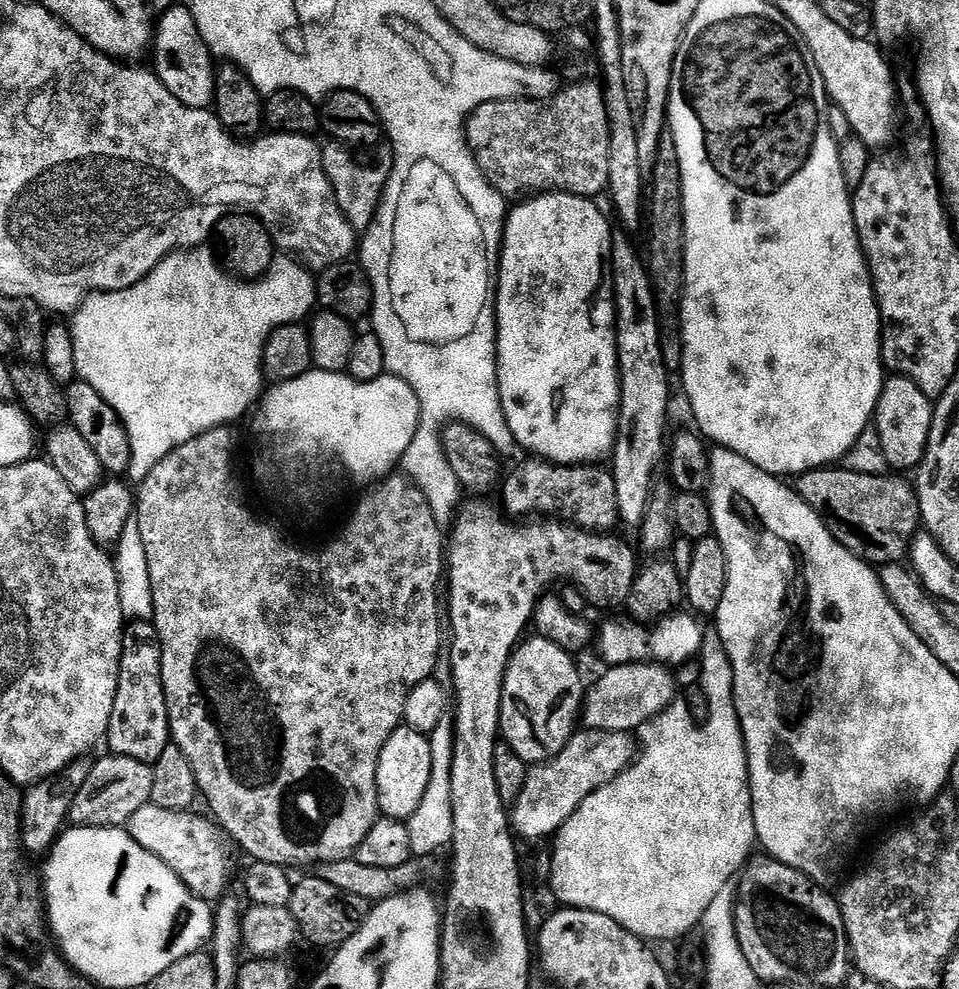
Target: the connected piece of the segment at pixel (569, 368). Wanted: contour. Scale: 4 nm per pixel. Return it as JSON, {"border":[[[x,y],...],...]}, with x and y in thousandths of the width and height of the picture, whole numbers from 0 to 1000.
{"border":[[[568,194],[566,196],[556,197],[554,200],[546,200],[541,203],[538,211],[529,215],[526,230],[523,232],[523,250],[521,252],[519,264],[519,278],[515,283],[515,304],[517,312],[517,388],[521,392],[521,410],[526,416],[526,421],[530,425],[530,433],[536,439],[538,449],[546,452],[547,458],[556,462],[564,463],[578,469],[607,469],[610,471],[621,469],[624,465],[630,464],[637,458],[641,450],[642,422],[647,406],[647,386],[645,386],[645,364],[643,362],[642,350],[642,309],[640,307],[640,289],[638,287],[638,253],[640,242],[638,243],[638,231],[634,228],[634,222],[630,219],[628,211],[621,207],[614,199],[596,198],[592,194]]]}

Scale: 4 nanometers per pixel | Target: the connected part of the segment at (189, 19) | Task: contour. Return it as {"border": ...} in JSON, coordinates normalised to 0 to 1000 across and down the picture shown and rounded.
{"border":[[[184,2],[168,14],[161,28],[161,54],[163,53],[163,78],[171,84],[173,91],[199,109],[217,109],[225,100],[226,70],[221,70],[223,58],[215,47],[198,10]]]}

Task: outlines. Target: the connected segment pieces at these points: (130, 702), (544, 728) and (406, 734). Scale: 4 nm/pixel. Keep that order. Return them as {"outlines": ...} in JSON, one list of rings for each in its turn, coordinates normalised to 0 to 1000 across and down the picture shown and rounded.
{"outlines":[[[[154,627],[139,628],[128,644],[124,694],[111,741],[114,757],[122,764],[162,770],[178,749],[164,646],[163,634]]],[[[553,643],[535,658],[530,676],[526,679],[526,691],[534,696],[534,704],[542,704],[542,708],[551,712],[547,719],[555,721],[552,728],[559,728],[559,740],[563,740],[563,748],[567,748],[567,752],[576,752],[576,748],[584,748],[584,744],[596,747],[606,723],[611,692],[601,680],[595,658],[568,643]]],[[[416,734],[407,742],[393,770],[392,793],[395,820],[401,826],[424,830],[436,819],[449,787],[449,750],[441,740]]]]}

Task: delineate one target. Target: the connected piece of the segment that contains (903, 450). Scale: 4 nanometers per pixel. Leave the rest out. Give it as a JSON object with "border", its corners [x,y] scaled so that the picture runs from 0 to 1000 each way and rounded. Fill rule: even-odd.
{"border":[[[934,378],[923,387],[913,412],[911,435],[919,445],[921,459],[927,472],[952,474],[958,470],[966,455],[974,414],[971,401],[951,383]]]}

